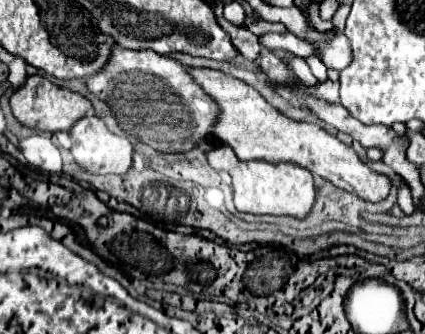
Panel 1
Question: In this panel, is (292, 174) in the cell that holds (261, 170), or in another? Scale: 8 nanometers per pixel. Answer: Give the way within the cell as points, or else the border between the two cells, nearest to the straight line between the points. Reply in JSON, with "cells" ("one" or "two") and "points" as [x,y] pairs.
{"cells":"one","points":[[279,175]]}

